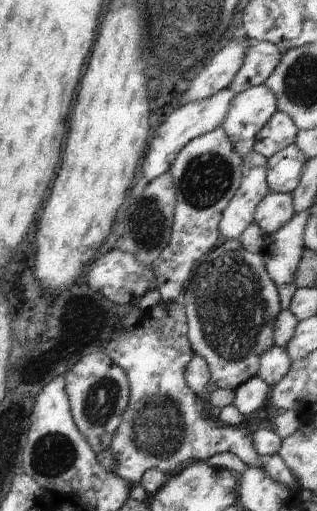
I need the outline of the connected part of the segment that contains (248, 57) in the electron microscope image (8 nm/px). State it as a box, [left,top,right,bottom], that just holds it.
[228,38,283,94]

